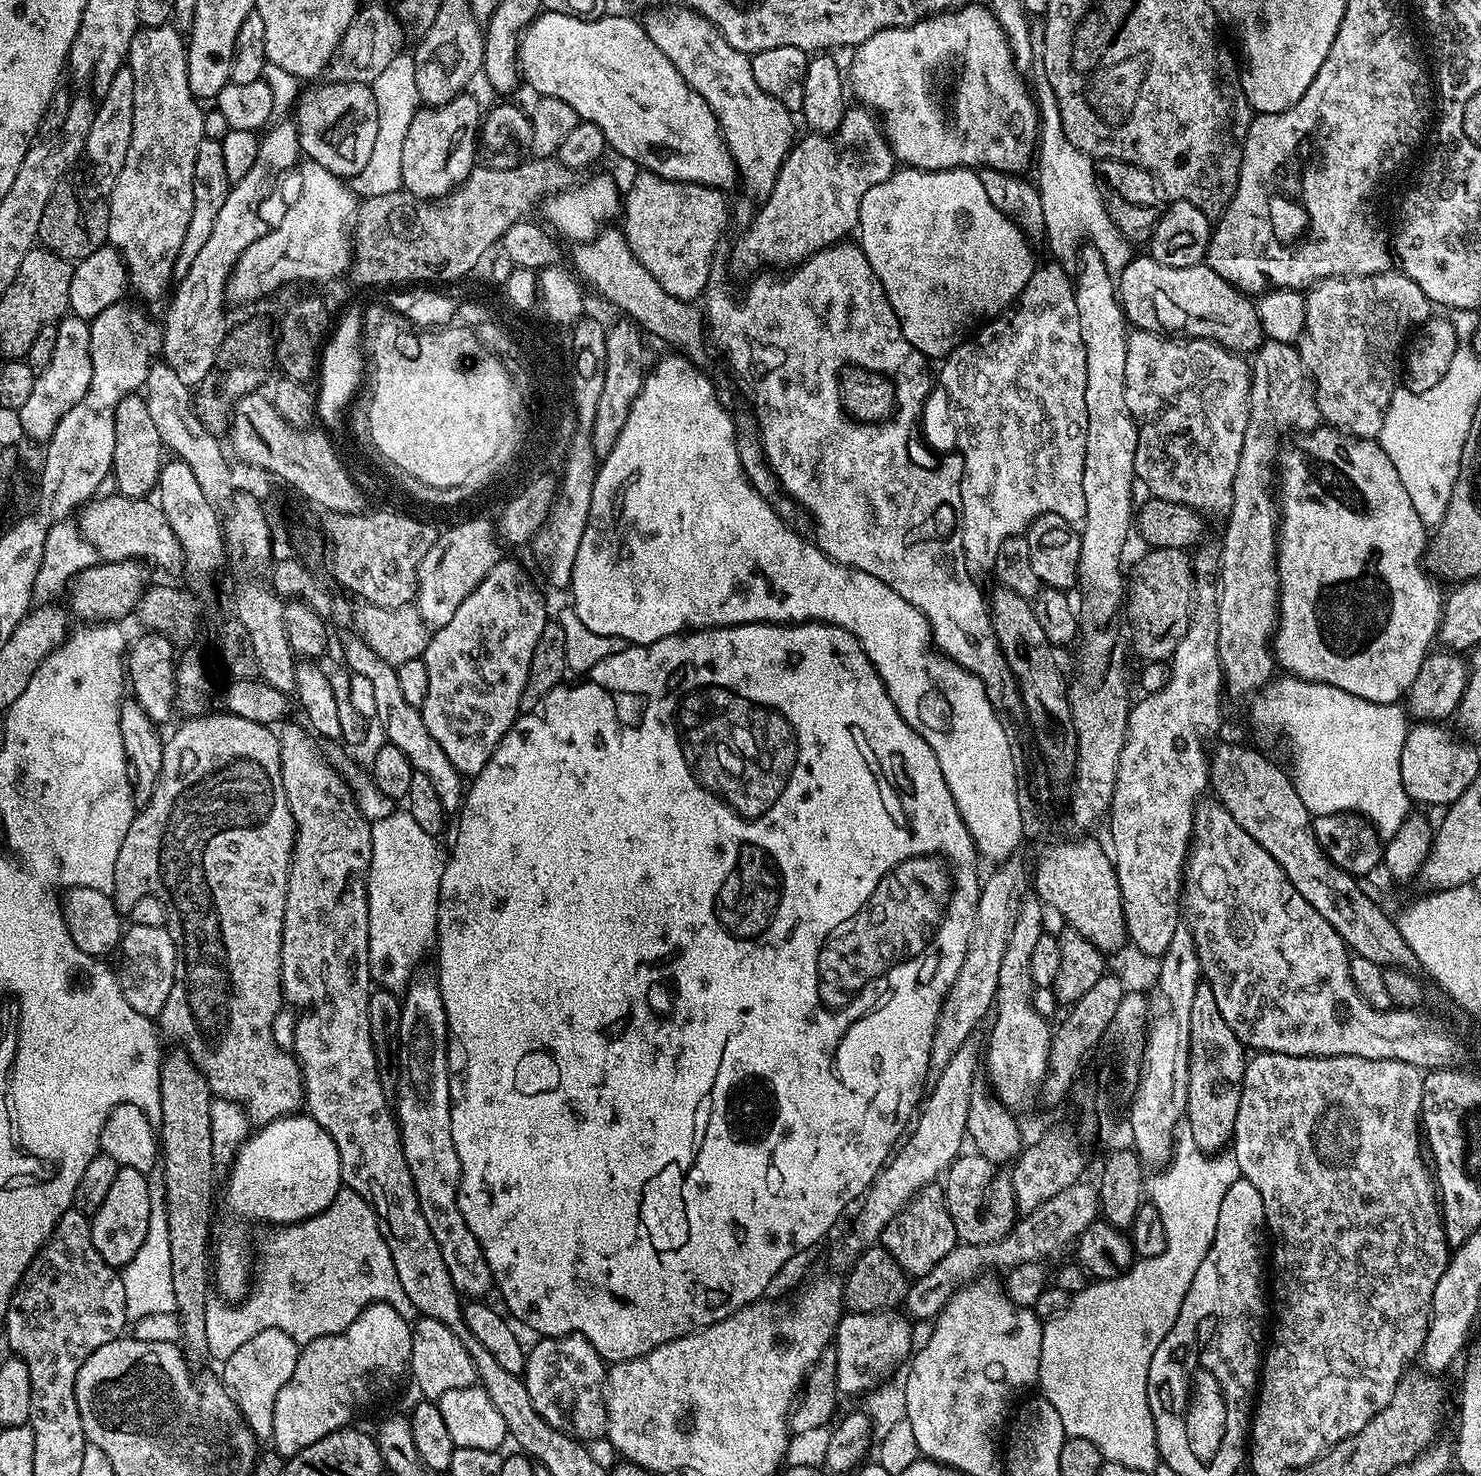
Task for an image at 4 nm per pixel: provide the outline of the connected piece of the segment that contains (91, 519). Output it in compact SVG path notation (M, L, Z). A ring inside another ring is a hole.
M111 495L90 499L78 512L80 532L96 548L101 561L138 560L160 568L176 568L185 563L182 546L174 530L170 530L170 522L166 522L159 503L151 504L148 498L132 500L128 496Z

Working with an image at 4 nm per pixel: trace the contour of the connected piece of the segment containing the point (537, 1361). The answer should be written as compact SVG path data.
M546 1336L535 1342L537 1344L533 1348L527 1349L522 1377L526 1394L530 1394L530 1402L534 1402L534 1410L542 1419L550 1422L550 1426L554 1426L559 1432L567 1432L581 1442L589 1442L595 1436L603 1437L608 1430L606 1361L585 1336Z

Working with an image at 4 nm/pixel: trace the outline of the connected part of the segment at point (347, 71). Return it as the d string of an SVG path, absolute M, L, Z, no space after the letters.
M372 4L369 8L361 7L328 63L327 79L333 84L358 82L371 86L378 78L378 74L386 70L386 65L394 62L394 58L401 55L403 48L400 47L404 44L404 36L406 37L405 29L391 7L383 8L380 4Z

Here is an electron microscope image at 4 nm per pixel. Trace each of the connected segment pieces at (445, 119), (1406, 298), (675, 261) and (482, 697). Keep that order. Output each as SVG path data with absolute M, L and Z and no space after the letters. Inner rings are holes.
M469 94L456 96L452 101L436 107L421 107L410 122L410 130L406 130L406 143L402 146L402 182L403 191L419 200L439 202L449 196L462 183L472 169L477 167L476 144L481 131L482 108Z
M1399 270L1369 276L1332 276L1307 289L1304 300L1305 322L1298 349L1315 385L1317 410L1321 421L1350 436L1358 436L1361 440L1379 437L1384 415L1390 406L1390 398L1398 387L1396 363L1399 360L1401 363L1402 349L1410 333L1429 319L1430 301L1426 294L1422 294L1418 282L1414 282Z
M647 170L637 173L622 196L622 231L630 250L666 294L679 300L699 301L709 287L712 255L728 224L725 193L705 184L667 180Z
M501 558L494 566L494 570L490 570L490 574L486 574L486 578L482 578L479 586L465 598L462 606L458 606L458 610L454 610L454 618L450 618L450 622L446 622L446 626L435 629L429 635L428 645L422 659L426 666L430 690L426 694L426 702L420 704L420 717L422 722L426 724L426 730L430 732L430 738L434 738L434 742L438 742L438 746L442 748L446 758L456 767L456 771L460 773L461 777L474 778L484 769L486 762L490 762L494 750L500 744L500 739L508 733L517 716L521 715L520 699L522 698L522 690L526 686L526 678L530 674L530 658L534 658L534 646L538 646L538 638L548 623L550 623L548 608L544 605L544 600L540 597L535 582L528 577L527 570L516 560Z

